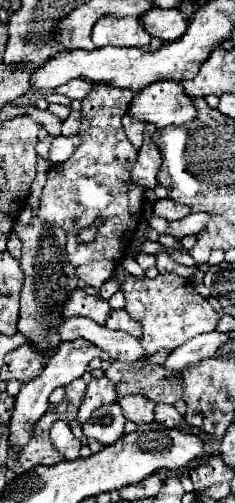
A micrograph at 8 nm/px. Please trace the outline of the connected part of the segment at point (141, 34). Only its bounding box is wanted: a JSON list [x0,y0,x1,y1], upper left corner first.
[92,17,150,51]

